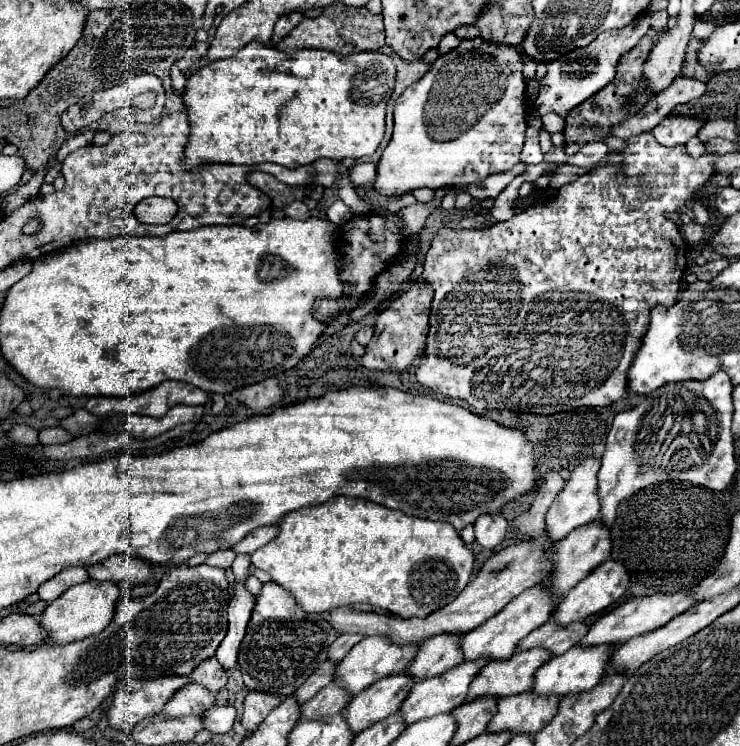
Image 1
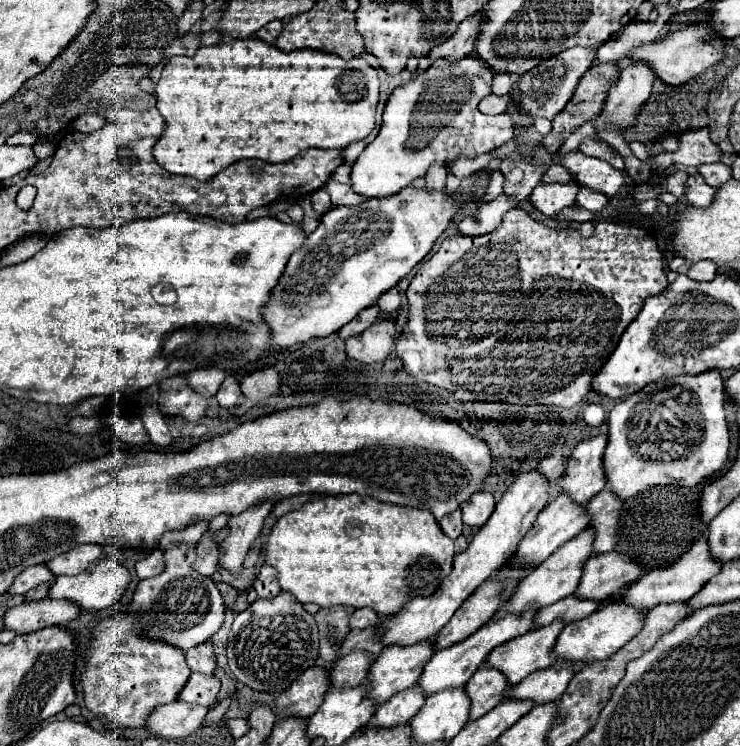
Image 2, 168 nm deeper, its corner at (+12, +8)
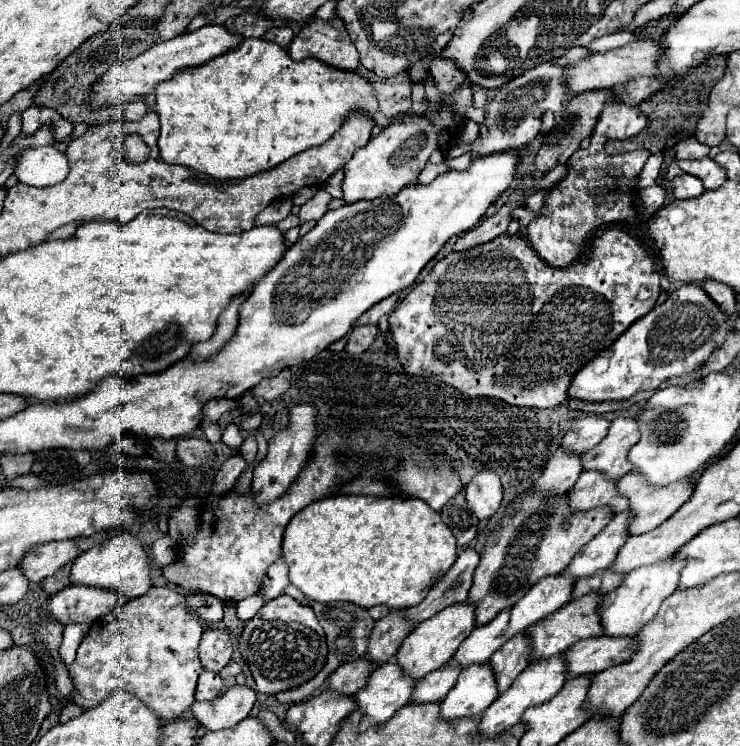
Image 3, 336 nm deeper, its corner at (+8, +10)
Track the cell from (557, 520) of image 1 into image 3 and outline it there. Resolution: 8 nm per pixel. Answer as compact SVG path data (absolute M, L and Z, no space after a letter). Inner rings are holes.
M632 417L614 419L608 429L608 435L594 449L590 449L588 453L582 453L580 457L582 467L598 471L612 481L618 481L626 473L630 473L626 453L636 443L638 435L640 433Z

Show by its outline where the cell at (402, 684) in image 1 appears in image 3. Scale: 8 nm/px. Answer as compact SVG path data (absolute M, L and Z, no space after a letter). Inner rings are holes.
M456 603L456 605L442 609L434 617L422 621L420 625L416 625L416 629L402 641L402 645L396 653L396 661L402 669L402 673L406 673L414 681L418 681L418 679L426 677L428 673L446 665L450 661L452 653L458 649L460 641L464 641L464 637L468 637L468 633L474 629L472 621L474 621L474 605Z

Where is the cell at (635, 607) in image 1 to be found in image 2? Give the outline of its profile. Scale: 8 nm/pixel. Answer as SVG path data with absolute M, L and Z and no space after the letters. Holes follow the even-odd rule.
M700 535L700 539L696 539L696 543L684 555L680 555L680 559L676 559L676 563L672 563L672 567L660 567L660 571L650 571L640 581L630 585L628 591L624 593L624 603L632 605L636 609L652 609L662 603L688 601L720 569L722 569L722 563L716 563L716 559L712 559L712 555L708 555L708 541L704 535Z

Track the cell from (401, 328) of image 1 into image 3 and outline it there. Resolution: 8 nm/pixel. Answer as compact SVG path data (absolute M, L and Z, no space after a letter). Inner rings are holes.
M362 325L362 327L356 327L350 337L348 337L348 343L346 343L346 351L348 353L364 353L376 339L376 333L378 333L378 327L376 325Z

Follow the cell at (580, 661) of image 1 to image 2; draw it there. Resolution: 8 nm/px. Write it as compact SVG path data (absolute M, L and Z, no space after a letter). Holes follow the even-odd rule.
M614 599L606 603L602 609L596 609L588 619L580 619L580 623L568 623L564 631L560 633L554 651L558 653L560 661L572 661L576 665L584 665L590 661L604 661L610 657L616 649L624 647L636 631L640 631L640 623L644 623L644 613L648 611L636 611L636 607L624 607L620 599Z

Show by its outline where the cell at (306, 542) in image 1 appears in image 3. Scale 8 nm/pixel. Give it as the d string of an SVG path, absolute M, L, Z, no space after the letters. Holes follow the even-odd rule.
M334 495L314 501L296 513L284 531L282 555L290 567L290 581L314 601L348 601L360 607L386 605L408 609L424 601L428 591L456 563L456 539L442 523L440 513L420 499Z

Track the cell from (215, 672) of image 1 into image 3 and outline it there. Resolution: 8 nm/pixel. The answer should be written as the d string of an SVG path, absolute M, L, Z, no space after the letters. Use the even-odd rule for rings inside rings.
M208 627L200 639L198 655L200 655L200 663L206 671L220 673L222 667L232 657L232 643L230 643L228 633L222 629Z

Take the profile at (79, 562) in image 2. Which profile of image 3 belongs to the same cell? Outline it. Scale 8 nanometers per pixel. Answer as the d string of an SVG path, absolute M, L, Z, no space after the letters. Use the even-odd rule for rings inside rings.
M56 541L48 545L36 547L24 561L20 563L20 569L24 567L24 573L28 573L30 581L42 581L48 575L54 575L64 565L72 563L80 555L80 549L74 541Z

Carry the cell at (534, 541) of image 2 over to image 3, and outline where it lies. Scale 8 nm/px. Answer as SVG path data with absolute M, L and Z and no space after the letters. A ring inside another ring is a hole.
M582 471L576 485L568 491L568 511L588 511L596 507L608 507L614 513L626 511L628 501L616 493L614 481L604 481L600 473Z

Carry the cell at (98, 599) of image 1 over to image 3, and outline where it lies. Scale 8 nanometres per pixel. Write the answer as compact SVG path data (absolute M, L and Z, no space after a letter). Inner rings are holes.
M118 533L110 543L102 547L88 549L82 553L74 563L70 571L72 585L86 585L86 587L98 587L98 589L112 589L124 597L124 601L136 599L144 595L150 587L150 557L138 537L132 537L130 533Z

